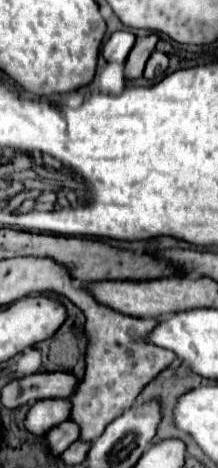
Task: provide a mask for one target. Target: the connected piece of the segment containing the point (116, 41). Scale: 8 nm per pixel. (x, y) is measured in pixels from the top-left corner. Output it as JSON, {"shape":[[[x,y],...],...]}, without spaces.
{"shape":[[[120,30],[120,32],[114,32],[106,40],[106,44],[102,48],[102,56],[106,58],[106,62],[120,62],[122,64],[126,60],[126,56],[130,54],[132,46],[134,46],[134,34],[128,30]]]}

